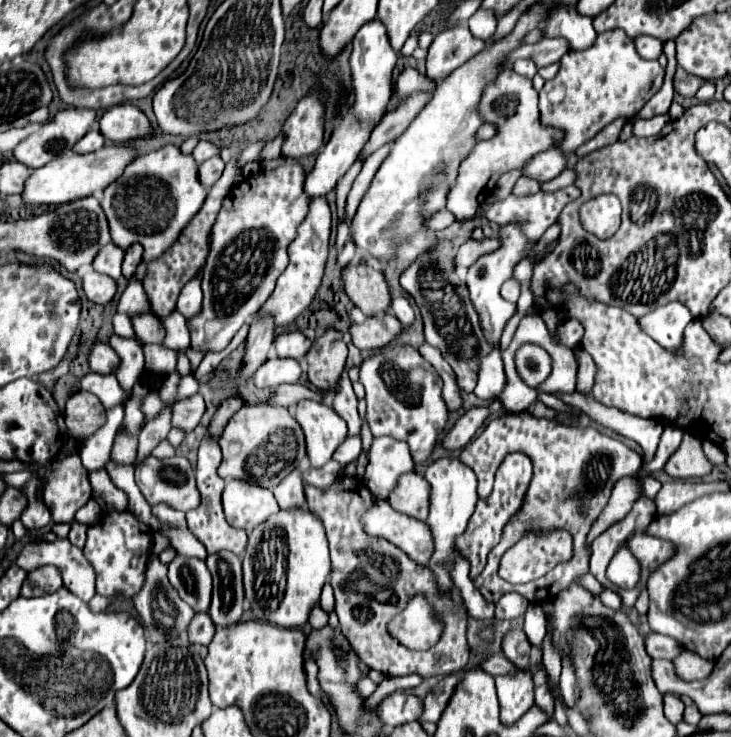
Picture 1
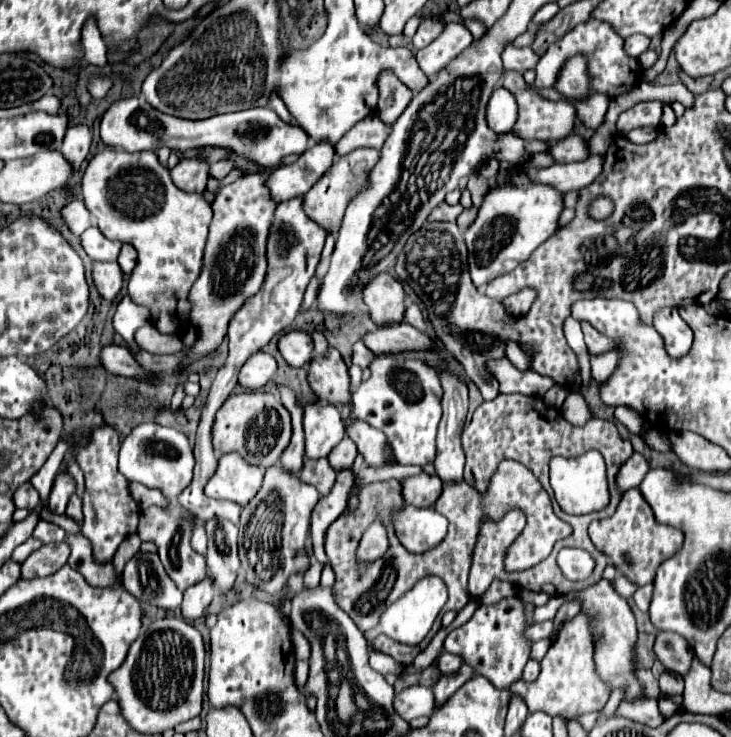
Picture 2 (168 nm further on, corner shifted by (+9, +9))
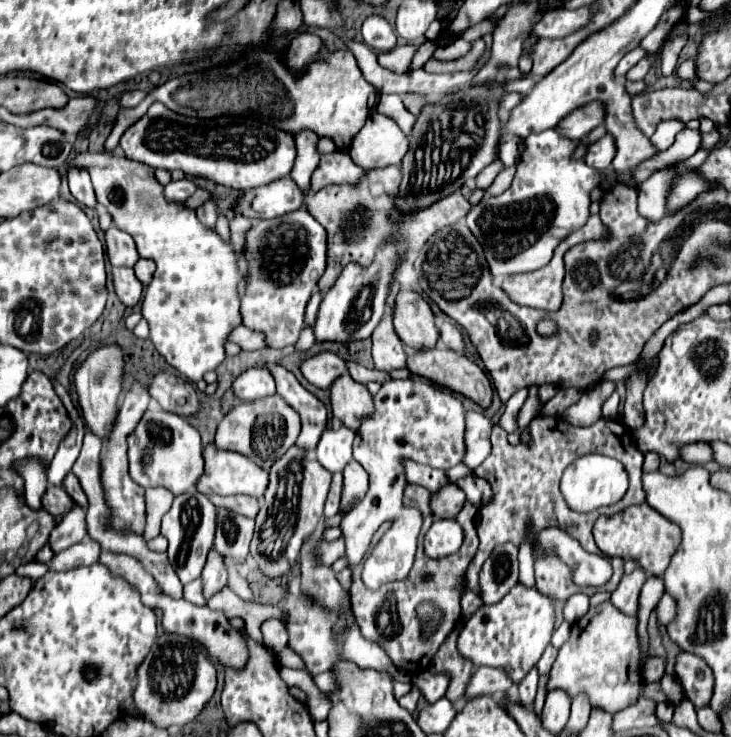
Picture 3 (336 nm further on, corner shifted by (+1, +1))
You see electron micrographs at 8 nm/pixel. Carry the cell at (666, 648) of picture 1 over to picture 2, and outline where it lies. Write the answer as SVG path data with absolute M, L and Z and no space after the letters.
M659 633L655 639L655 653L657 659L665 665L667 671L687 675L693 661L693 649L687 641L677 633Z

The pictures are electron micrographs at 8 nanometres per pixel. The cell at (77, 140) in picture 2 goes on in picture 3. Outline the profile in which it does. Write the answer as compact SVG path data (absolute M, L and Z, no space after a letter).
M69 169L67 173L69 177L69 189L71 189L71 195L87 205L87 207L95 207L95 193L93 193L93 185L91 185L91 179L89 179L89 173L85 173L85 169Z

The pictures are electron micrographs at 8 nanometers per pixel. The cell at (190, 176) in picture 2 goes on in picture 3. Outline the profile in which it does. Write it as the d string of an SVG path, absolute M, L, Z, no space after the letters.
M179 179L165 185L165 197L169 201L187 201L197 191L197 185L191 179Z

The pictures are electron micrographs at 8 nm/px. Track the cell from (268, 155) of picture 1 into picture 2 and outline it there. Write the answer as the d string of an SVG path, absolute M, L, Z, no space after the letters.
M227 159L209 165L209 177L211 177L211 179L217 179L217 181L223 181L229 171L231 171L231 163L229 163Z

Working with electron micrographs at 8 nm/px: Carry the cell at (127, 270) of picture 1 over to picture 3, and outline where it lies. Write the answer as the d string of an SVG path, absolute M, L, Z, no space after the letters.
M139 259L133 269L135 269L137 279L139 279L143 285L149 285L149 281L151 281L151 277L153 277L153 271L155 271L153 261L151 261L151 259Z

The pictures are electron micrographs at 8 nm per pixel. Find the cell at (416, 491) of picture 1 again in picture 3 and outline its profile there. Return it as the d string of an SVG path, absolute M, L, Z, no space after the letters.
M449 483L445 485L445 489L441 489L441 493L431 495L429 507L433 509L435 519L453 519L463 507L463 503L465 503L465 493L457 485Z

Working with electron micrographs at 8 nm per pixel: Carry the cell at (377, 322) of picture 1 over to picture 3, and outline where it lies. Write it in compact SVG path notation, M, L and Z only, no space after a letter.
M421 349L421 353L413 353L407 355L407 369L411 373L417 373L437 385L443 385L455 393L461 393L469 399L473 399L477 405L481 407L489 407L491 405L491 397L493 397L493 387L485 375L485 371L473 363L467 355L451 351L451 349Z

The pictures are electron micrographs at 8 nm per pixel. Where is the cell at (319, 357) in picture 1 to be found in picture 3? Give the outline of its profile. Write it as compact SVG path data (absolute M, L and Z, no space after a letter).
M345 373L345 377L337 377L337 381L331 385L329 391L333 415L343 425L357 431L361 417L373 411L373 397L369 395L367 387L353 381L351 375Z

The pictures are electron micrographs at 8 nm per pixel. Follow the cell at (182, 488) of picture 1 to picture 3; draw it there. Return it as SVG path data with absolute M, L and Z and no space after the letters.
M155 401L149 403L137 429L129 435L129 475L143 489L165 487L173 495L189 491L203 473L203 445L197 429L175 413L163 411Z

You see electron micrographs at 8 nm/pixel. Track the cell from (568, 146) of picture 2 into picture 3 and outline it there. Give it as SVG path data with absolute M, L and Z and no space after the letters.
M605 135L597 143L589 145L583 161L587 165L593 165L593 169L607 169L611 167L613 157L615 157L615 141L611 135Z

